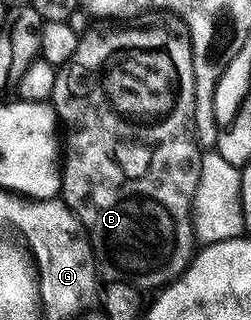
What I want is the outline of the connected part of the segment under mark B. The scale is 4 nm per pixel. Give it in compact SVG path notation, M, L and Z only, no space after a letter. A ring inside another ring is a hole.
M159 18L156 24L147 24L144 28L130 28L132 25L127 22L120 23L118 26L95 26L99 28L91 28L86 33L85 31L80 35L77 42L77 50L73 50L73 58L69 58L66 66L60 67L57 71L57 82L53 82L53 94L49 101L55 114L58 123L67 131L67 140L65 136L65 143L61 148L61 175L63 177L63 186L61 189L61 199L64 204L69 206L69 210L81 222L84 233L88 242L91 243L91 253L95 256L95 270L96 273L106 283L125 282L132 284L134 288L140 290L148 290L147 288L155 288L154 290L162 290L177 279L178 276L183 275L183 271L191 265L191 258L197 251L197 237L195 234L195 218L193 209L195 206L195 195L197 194L197 186L199 185L199 162L201 159L201 149L198 142L195 140L195 91L193 90L193 54L191 53L191 36L187 33L187 27L184 26L182 20L174 18Z

